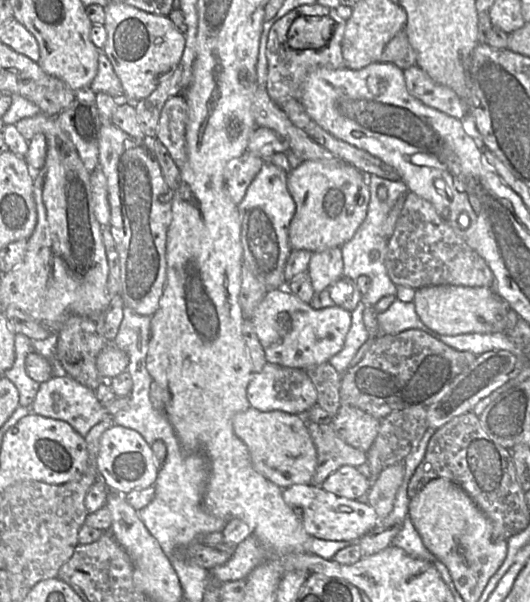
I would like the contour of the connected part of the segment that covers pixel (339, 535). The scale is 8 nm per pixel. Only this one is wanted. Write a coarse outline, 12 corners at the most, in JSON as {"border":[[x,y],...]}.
{"border":[[319,486],[283,489],[306,532],[360,540],[380,523],[369,503]]}

